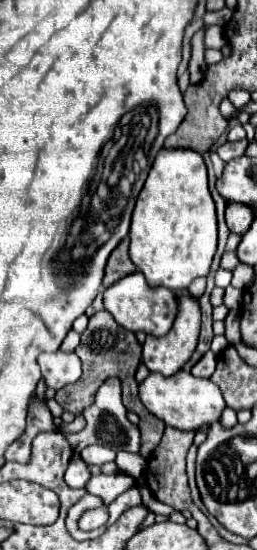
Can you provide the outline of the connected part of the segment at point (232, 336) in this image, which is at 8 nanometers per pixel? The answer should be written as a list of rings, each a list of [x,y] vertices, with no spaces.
[[[229,311],[227,317],[225,317],[225,337],[231,345],[237,345],[241,343],[241,331],[239,331],[239,313],[237,311]]]

